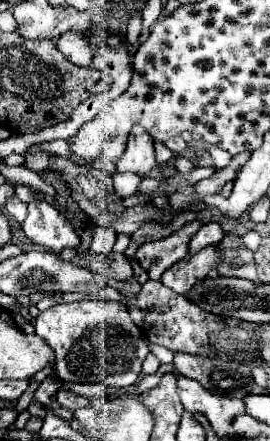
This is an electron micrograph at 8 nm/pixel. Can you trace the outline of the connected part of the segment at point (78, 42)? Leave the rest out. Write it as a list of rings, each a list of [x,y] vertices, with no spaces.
[[[64,33],[56,39],[56,49],[60,49],[60,53],[74,65],[82,65],[82,67],[90,67],[92,65],[92,47],[88,43],[88,39],[84,35],[78,33]]]

